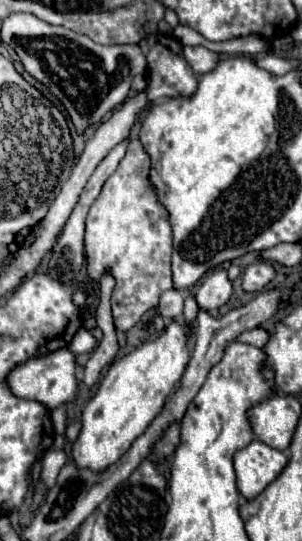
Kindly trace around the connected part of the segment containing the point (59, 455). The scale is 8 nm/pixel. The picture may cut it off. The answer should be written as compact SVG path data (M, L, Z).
M48 451L46 457L42 457L42 481L52 487L56 481L58 471L62 469L62 465L66 463L66 453L64 451Z

